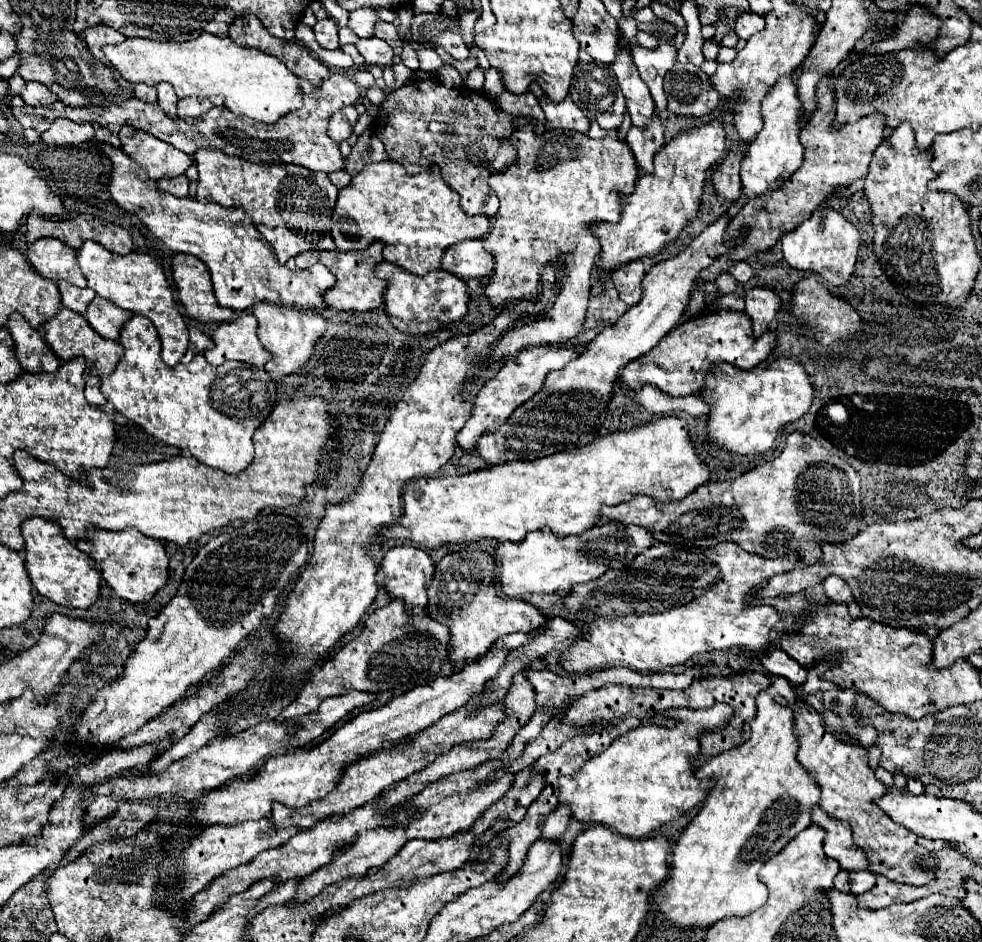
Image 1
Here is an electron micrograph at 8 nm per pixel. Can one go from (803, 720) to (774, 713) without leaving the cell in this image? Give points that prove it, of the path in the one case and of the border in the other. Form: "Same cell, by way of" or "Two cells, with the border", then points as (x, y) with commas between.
Two cells, with the border (803, 699), (797, 701), (796, 703), (789, 703), (788, 705), (793, 712), (793, 731), (798, 739), (798, 751), (796, 758), (810, 775)

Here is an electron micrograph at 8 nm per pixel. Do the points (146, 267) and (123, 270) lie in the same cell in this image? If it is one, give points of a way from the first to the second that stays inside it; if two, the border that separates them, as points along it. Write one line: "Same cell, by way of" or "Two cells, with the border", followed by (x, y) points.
Same cell, by way of (133, 267)

